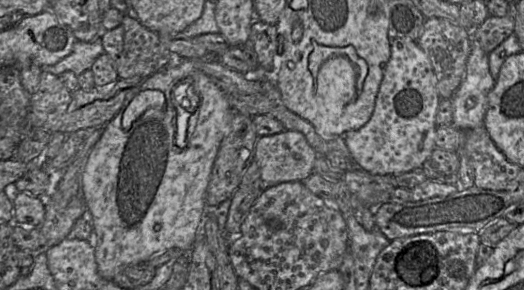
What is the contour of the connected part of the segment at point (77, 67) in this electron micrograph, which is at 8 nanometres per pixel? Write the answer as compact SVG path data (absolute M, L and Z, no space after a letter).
M101 37L95 38L91 42L76 40L69 55L61 59L54 65L42 66L41 71L52 73L56 76L65 71L71 71L76 76L87 69L91 69L94 61L105 53Z

